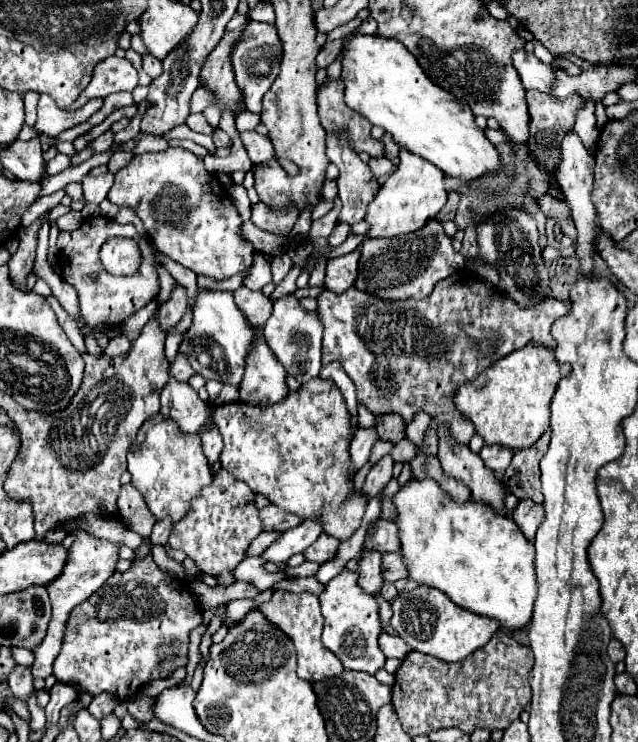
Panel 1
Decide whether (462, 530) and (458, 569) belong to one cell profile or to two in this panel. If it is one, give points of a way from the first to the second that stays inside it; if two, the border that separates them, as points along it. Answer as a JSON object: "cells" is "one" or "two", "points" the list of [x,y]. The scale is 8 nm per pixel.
{"cells":"one","points":[[460,544],[452,565]]}

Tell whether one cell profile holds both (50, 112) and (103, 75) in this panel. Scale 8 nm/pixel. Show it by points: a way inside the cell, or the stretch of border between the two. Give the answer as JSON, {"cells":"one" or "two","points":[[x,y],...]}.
{"cells":"two","points":[[67,109],[71,112],[76,112],[92,99],[102,98],[104,100]]}

